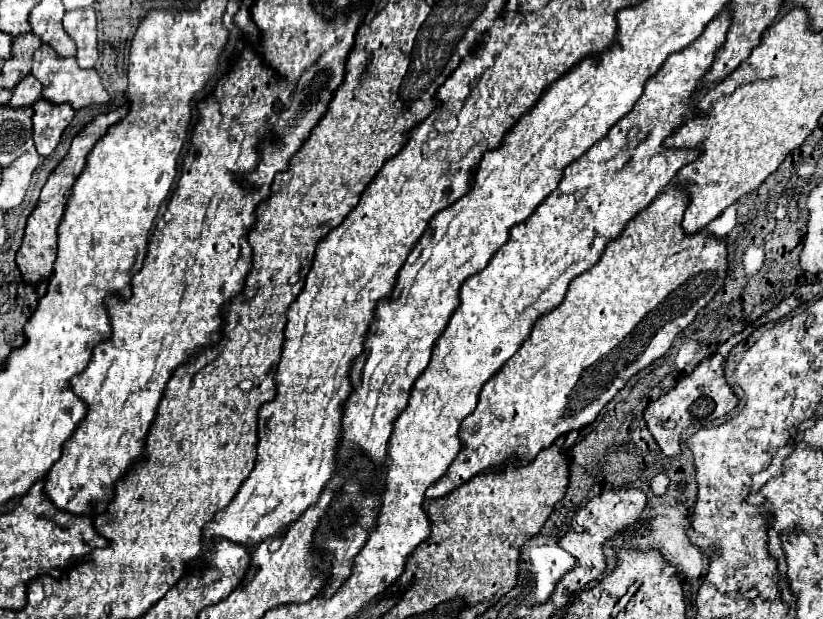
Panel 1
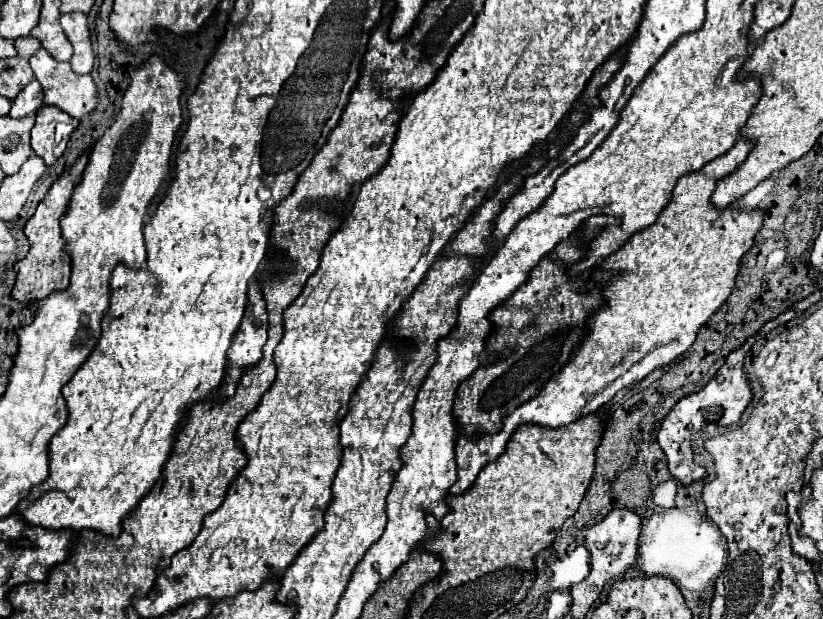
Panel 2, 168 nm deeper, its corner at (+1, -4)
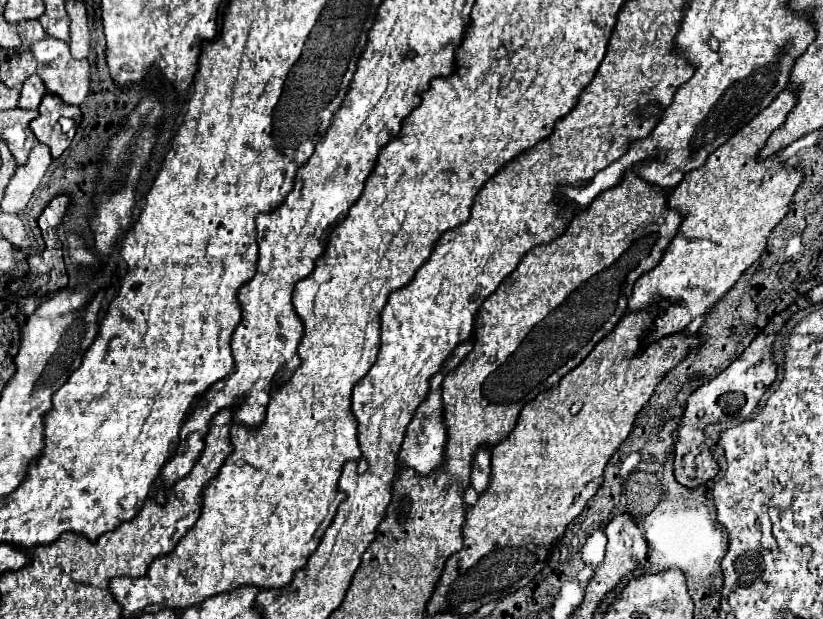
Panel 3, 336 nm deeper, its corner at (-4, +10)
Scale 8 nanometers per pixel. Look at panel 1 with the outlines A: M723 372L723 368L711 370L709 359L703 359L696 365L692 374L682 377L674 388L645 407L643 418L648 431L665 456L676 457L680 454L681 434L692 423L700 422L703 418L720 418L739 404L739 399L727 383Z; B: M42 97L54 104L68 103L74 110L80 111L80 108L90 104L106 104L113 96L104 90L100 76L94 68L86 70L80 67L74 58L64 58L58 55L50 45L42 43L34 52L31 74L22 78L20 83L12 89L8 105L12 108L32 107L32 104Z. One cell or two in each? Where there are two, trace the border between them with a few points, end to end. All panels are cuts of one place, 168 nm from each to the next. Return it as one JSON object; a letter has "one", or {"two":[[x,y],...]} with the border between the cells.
{"A":"one","B":{"two":[[31,72],[31,75],[41,85],[41,94],[43,96]]}}

